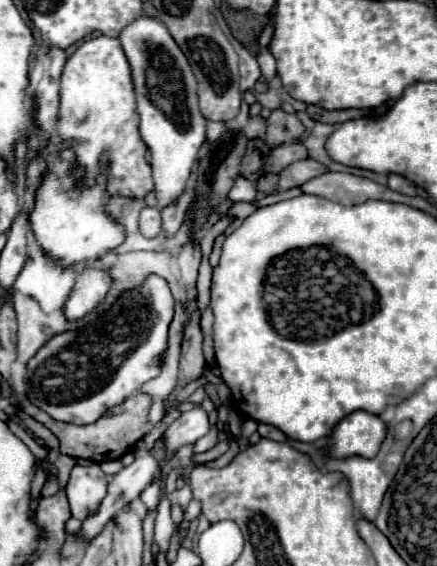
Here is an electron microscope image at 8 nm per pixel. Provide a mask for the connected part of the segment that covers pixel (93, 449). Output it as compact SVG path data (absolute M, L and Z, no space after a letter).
M134 394L134 396L126 398L122 404L110 408L102 418L98 418L98 422L86 424L86 426L72 426L72 424L66 424L66 422L56 422L56 420L48 418L48 414L44 414L40 408L34 408L30 402L24 402L22 410L30 418L44 424L58 438L60 454L66 454L66 456L72 456L72 458L86 458L86 460L92 460L92 462L104 462L104 460L122 458L124 452L130 452L134 448L134 444L140 438L144 438L150 402L152 402L152 398L148 398L146 394Z

